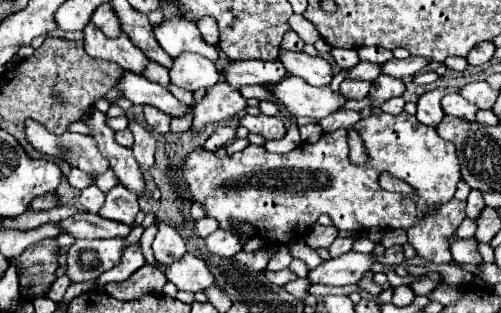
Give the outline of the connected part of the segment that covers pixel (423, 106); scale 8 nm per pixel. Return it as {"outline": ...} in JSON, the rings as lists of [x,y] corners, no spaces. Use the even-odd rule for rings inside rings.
{"outline":[[[438,87],[438,89],[432,89],[428,93],[424,93],[420,99],[418,99],[418,111],[416,111],[416,117],[422,125],[428,125],[428,127],[436,127],[442,117],[444,117],[444,111],[440,107],[440,99],[446,95],[446,93],[458,93],[460,88],[458,87]]]}

